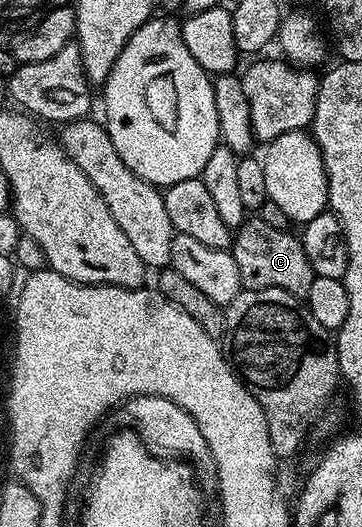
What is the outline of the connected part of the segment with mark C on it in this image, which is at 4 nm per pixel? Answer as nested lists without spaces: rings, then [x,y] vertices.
[[[260,218],[246,219],[240,228],[233,232],[231,251],[235,266],[239,266],[239,278],[242,289],[278,288],[287,290],[291,295],[303,298],[311,290],[313,267],[301,245],[300,235],[292,231],[267,226]]]

